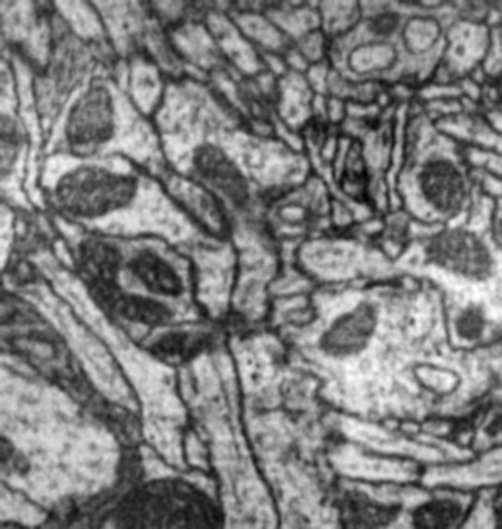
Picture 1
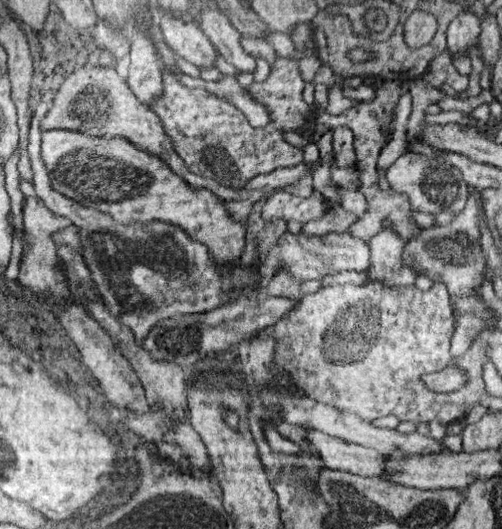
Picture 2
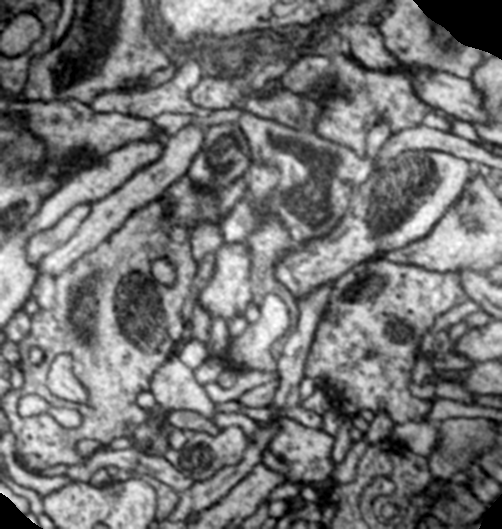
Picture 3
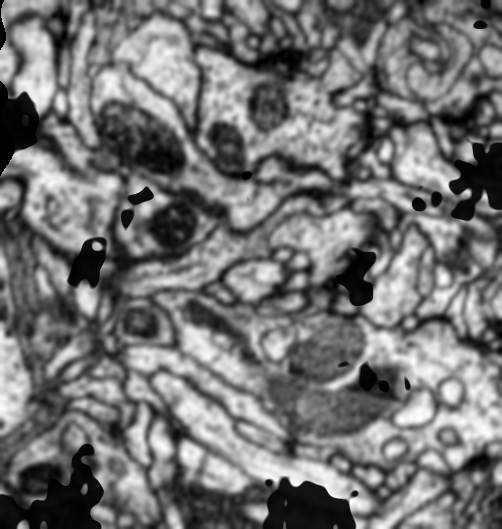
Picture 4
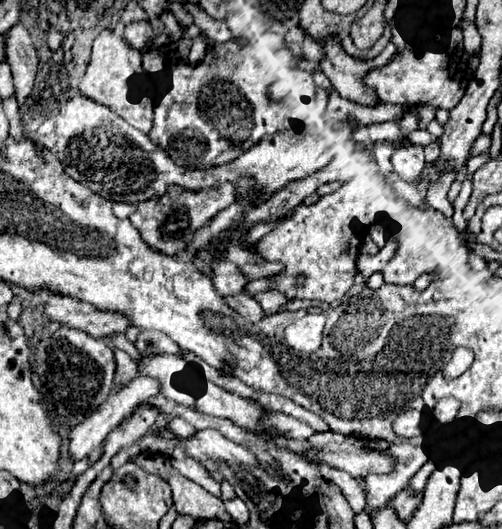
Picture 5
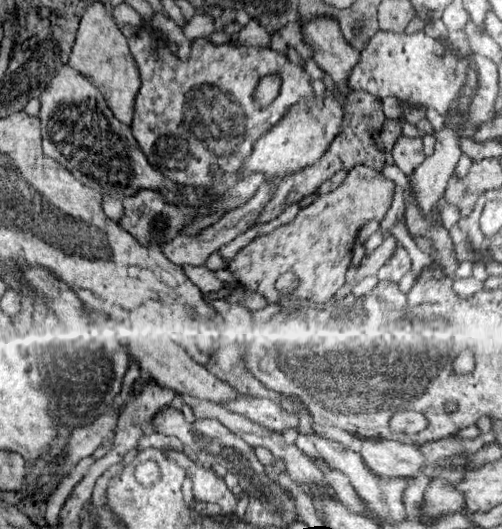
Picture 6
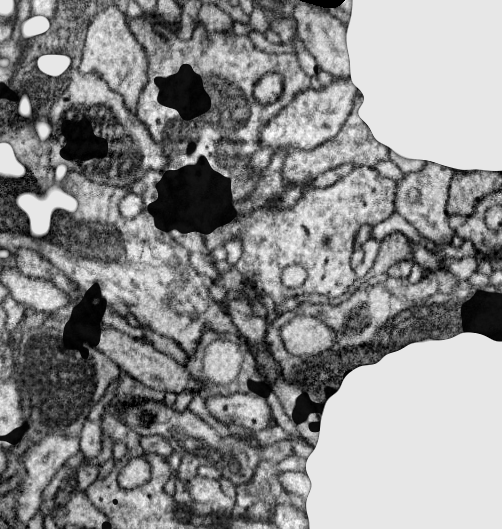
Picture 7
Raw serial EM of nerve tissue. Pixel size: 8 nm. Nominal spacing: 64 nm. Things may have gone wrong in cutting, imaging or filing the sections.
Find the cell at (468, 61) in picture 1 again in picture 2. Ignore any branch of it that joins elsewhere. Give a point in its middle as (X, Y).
(465, 30)

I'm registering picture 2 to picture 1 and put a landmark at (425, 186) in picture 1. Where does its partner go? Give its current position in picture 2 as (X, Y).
(418, 180)

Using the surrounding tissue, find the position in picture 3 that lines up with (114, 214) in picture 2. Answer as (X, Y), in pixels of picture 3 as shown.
(359, 180)

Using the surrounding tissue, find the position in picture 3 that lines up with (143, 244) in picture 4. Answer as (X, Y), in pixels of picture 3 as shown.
(303, 176)

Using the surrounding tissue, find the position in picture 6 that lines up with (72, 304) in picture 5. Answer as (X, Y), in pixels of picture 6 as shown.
(65, 297)

